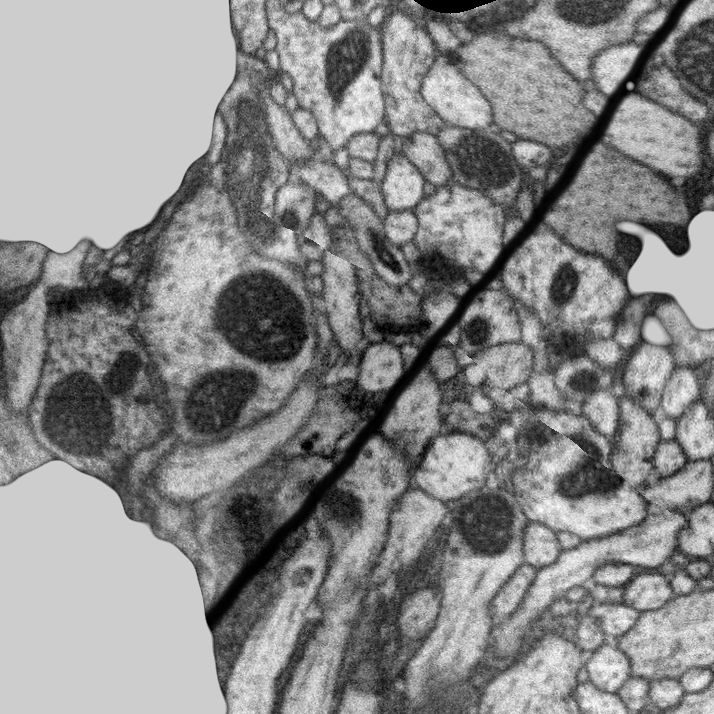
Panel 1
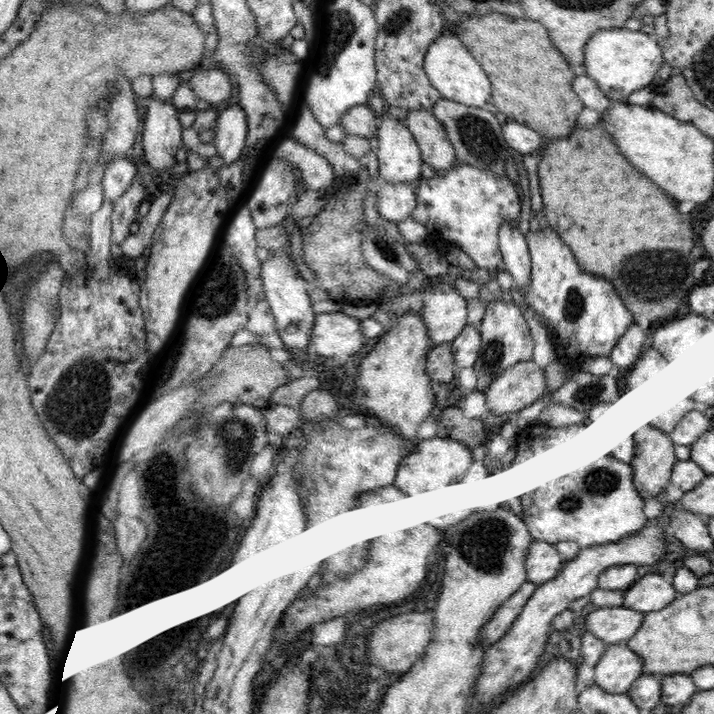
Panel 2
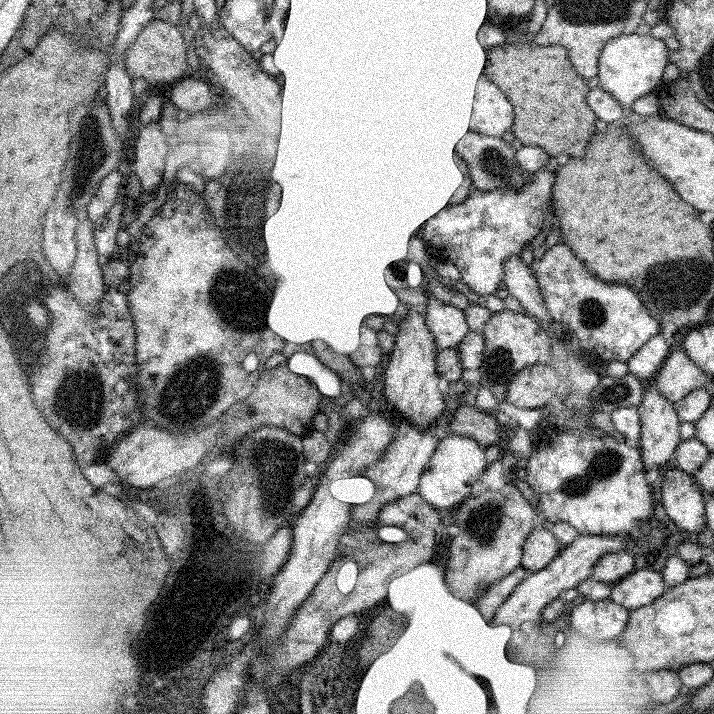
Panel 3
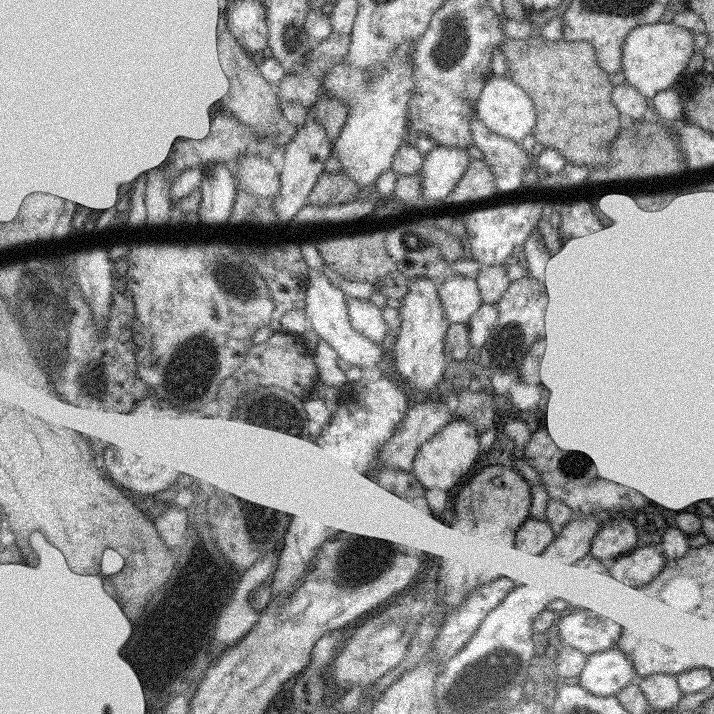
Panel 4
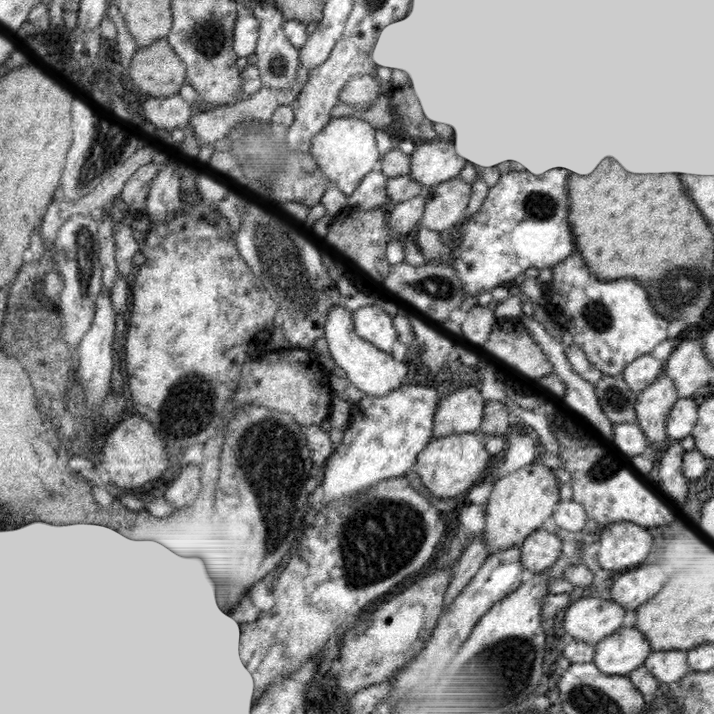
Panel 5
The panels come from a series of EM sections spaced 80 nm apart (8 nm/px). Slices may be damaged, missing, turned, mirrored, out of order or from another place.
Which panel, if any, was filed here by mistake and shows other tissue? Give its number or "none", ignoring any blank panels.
none

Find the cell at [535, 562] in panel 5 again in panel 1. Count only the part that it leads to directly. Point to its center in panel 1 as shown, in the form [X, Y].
[542, 544]

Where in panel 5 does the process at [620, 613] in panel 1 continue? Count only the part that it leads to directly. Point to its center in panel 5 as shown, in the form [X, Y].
[593, 619]

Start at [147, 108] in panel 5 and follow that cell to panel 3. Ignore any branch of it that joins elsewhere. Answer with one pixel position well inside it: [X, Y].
[191, 96]

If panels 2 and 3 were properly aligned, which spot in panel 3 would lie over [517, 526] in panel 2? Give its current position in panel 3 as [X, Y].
[518, 505]

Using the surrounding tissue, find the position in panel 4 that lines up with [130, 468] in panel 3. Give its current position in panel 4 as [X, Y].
[136, 471]

